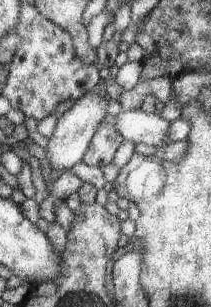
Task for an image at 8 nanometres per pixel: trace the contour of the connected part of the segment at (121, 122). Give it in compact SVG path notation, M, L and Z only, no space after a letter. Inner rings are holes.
M144 110L123 111L116 116L116 127L125 137L125 140L133 144L153 145L157 148L167 146L169 138L169 126L172 124L160 114L149 113Z

